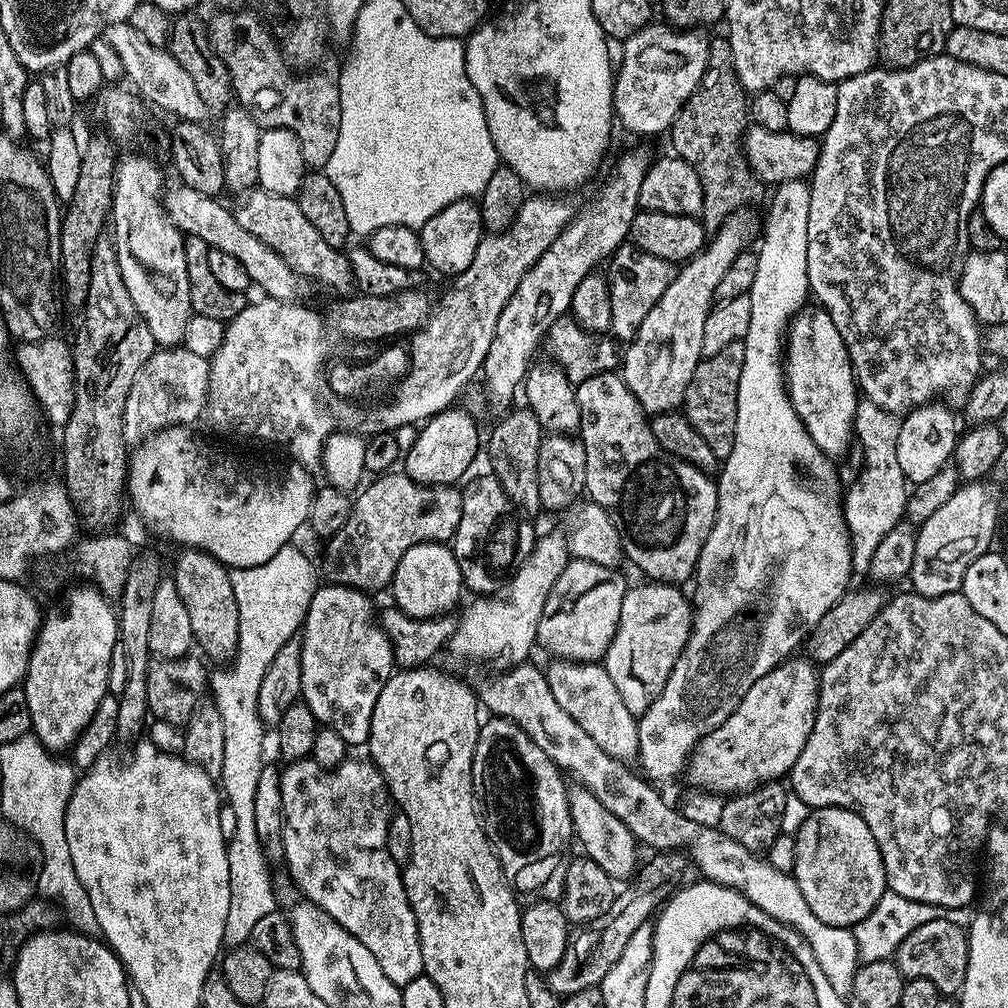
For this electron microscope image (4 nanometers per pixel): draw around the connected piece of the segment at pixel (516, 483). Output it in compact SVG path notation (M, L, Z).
M527 406L513 407L496 425L492 433L486 436L486 456L492 459L491 475L498 478L502 490L516 503L521 513L541 511L538 494L538 450L545 438L545 431L540 427L538 418Z

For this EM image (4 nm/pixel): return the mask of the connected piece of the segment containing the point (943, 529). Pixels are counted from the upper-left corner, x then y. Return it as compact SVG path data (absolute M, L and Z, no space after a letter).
M967 481L945 502L916 533L914 562L910 575L911 591L919 596L941 596L963 589L970 562L993 547L996 518L1000 510L999 487L991 481Z

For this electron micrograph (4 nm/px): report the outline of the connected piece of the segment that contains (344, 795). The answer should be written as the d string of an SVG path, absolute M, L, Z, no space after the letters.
M311 758L293 760L280 773L282 792L282 814L284 815L284 859L288 864L287 875L296 885L299 895L311 904L317 904L323 912L330 914L382 966L382 974L390 982L404 985L418 978L424 971L422 946L418 938L418 926L414 910L408 905L401 865L390 858L386 850L386 830L390 819L389 809L384 809L386 785L384 776L371 759L352 760L346 758L337 768L324 768Z

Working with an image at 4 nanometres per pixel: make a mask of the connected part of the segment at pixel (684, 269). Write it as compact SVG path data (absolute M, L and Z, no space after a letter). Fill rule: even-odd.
M744 210L733 214L723 226L715 229L713 236L716 237L713 240L711 237L693 260L679 265L676 277L670 286L666 286L666 294L654 302L654 310L642 318L638 334L623 349L624 381L634 398L638 398L645 413L670 412L683 405L686 390L694 378L694 370L704 356L702 330L714 307L722 278L726 278L738 254L751 245L748 243L751 242L752 235L755 232L757 235L758 224L748 214Z

